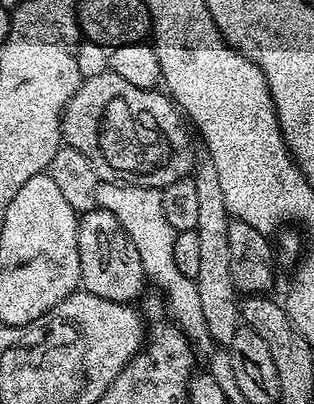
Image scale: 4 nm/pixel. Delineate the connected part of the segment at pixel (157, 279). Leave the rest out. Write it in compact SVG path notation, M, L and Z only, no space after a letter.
M98 183L97 207L111 214L119 220L119 225L128 235L130 242L139 251L139 258L143 262L144 272L148 279L163 292L170 308L170 319L177 324L184 336L192 345L194 355L207 366L208 375L216 375L217 352L219 345L210 337L206 319L203 318L203 308L200 305L200 295L196 281L187 278L179 272L175 263L175 238L177 232L167 223L163 215L163 198L161 189L147 186L131 186L130 184Z

